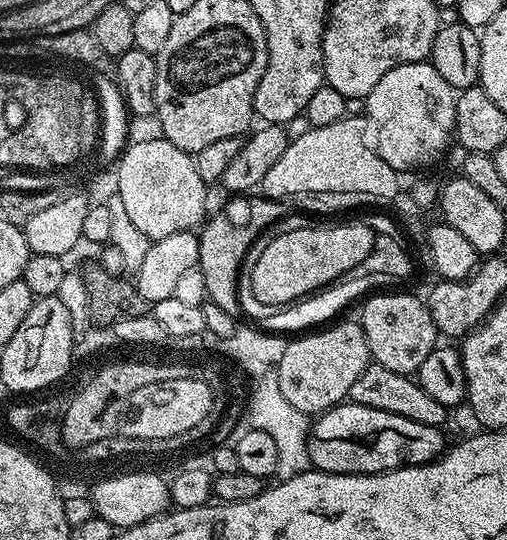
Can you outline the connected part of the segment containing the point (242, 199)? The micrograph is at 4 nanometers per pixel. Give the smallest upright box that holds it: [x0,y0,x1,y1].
[197,195,288,318]

